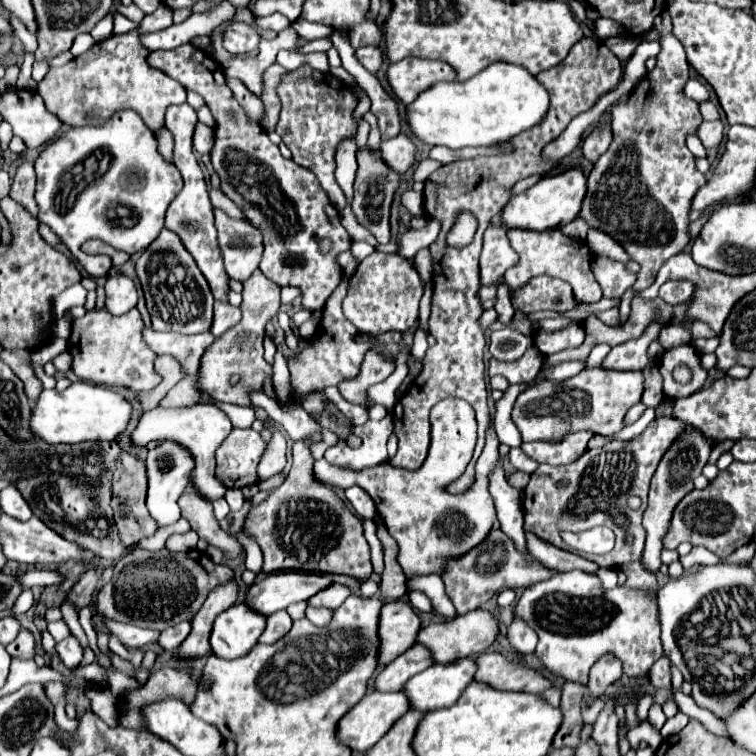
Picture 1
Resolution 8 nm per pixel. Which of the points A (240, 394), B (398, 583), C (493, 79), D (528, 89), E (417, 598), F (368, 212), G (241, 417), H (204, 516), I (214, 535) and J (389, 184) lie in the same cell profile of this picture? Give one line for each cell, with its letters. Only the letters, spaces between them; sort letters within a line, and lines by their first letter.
A
B
C D
E
F J
G
H I

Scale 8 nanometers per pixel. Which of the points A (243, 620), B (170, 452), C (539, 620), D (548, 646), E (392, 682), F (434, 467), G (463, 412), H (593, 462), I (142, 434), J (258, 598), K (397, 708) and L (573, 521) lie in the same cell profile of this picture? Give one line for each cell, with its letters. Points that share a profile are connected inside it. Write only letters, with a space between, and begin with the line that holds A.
A
B
C D
E
F G
H L
I
J
K

